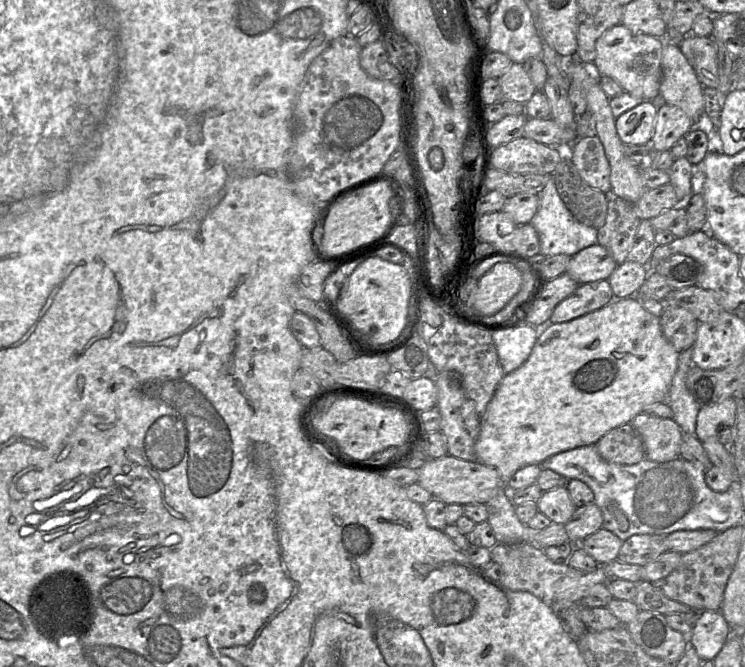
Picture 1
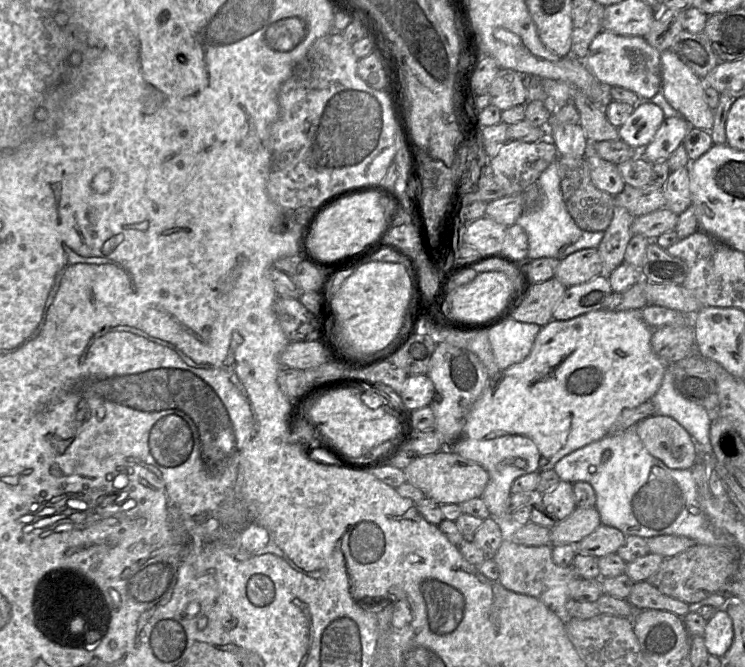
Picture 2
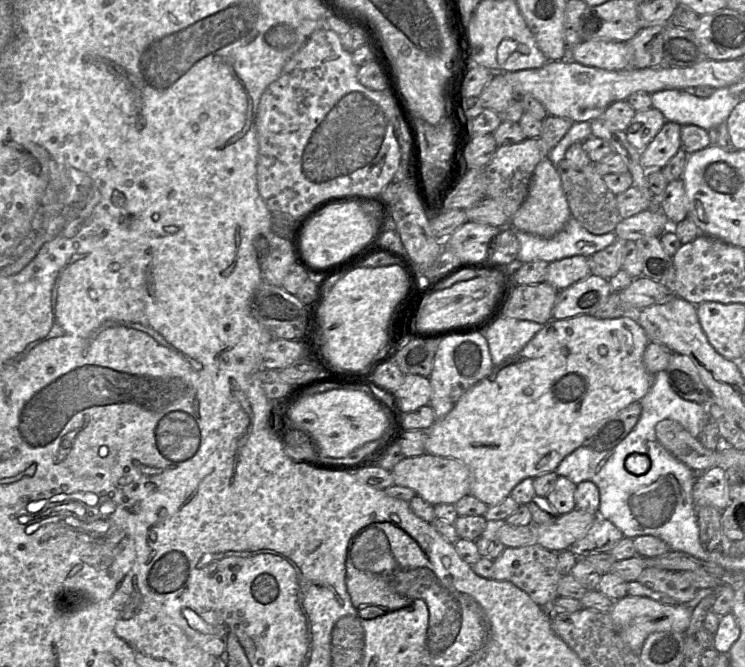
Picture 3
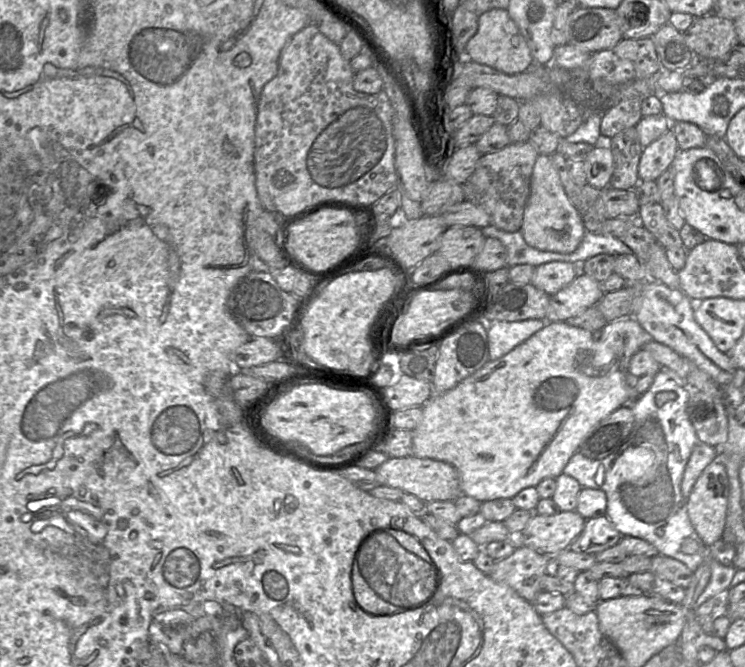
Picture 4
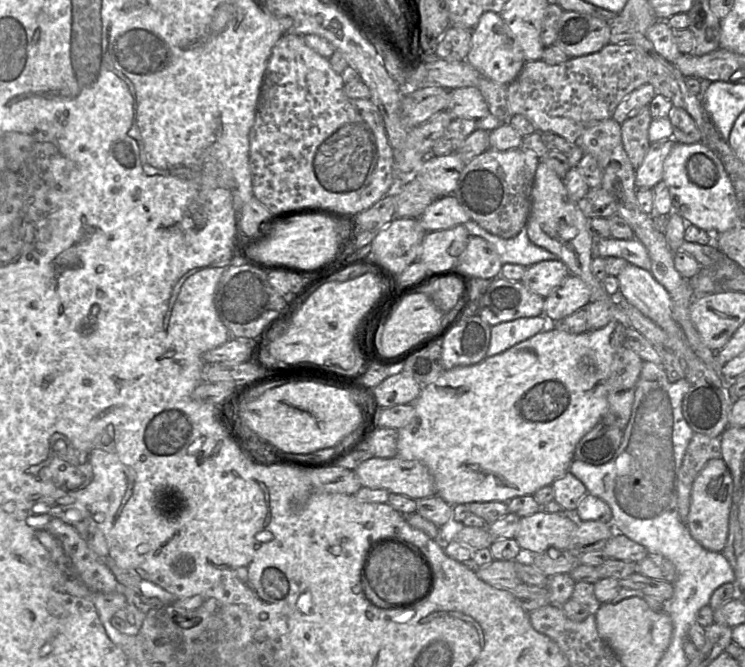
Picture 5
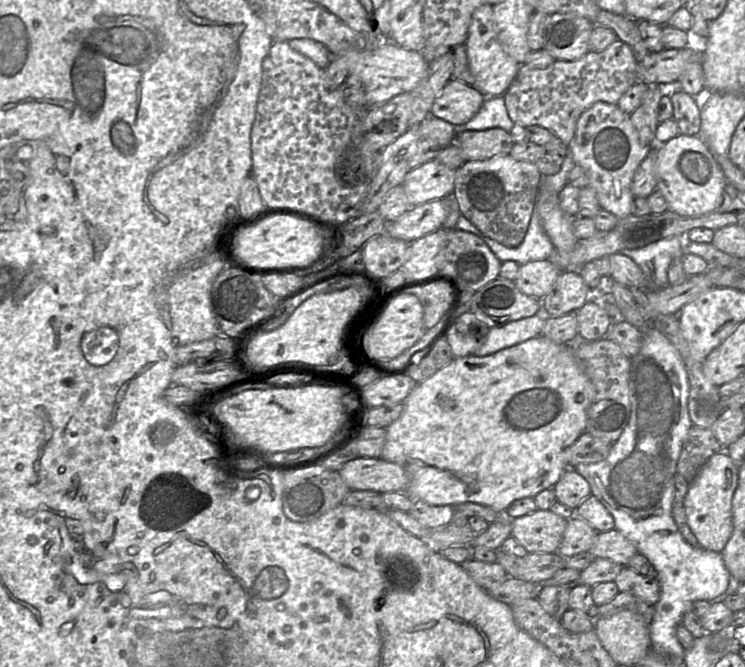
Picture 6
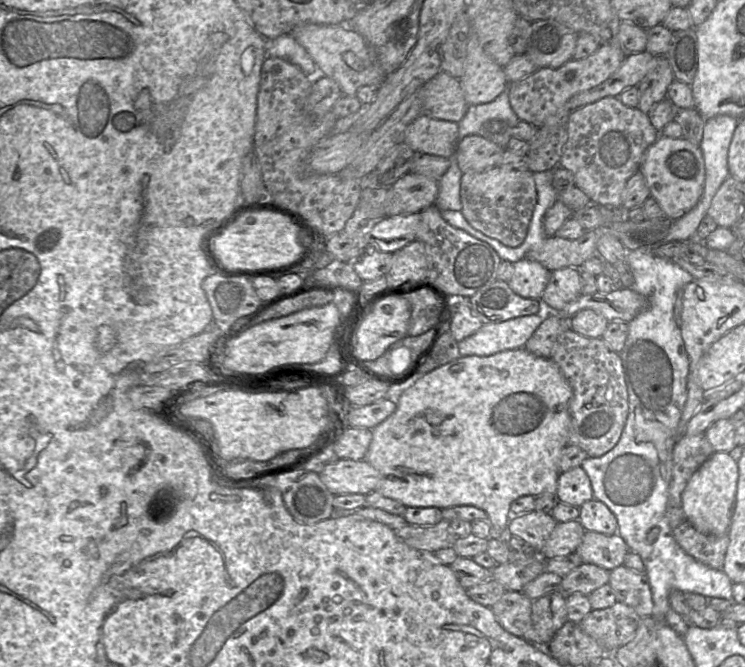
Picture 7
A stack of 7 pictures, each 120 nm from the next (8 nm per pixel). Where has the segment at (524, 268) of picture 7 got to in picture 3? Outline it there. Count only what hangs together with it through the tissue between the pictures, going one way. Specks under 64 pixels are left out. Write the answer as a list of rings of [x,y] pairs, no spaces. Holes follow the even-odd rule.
[[[575,255],[548,264],[545,281],[557,290],[563,290],[590,274],[588,257]]]

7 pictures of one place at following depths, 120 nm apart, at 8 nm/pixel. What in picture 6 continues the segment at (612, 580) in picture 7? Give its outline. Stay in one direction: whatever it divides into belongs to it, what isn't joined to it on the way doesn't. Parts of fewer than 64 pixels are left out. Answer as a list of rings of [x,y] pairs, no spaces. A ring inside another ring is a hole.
[[[624,566],[614,580],[619,591],[627,592],[639,598],[649,606],[654,606],[660,597],[660,584],[657,578],[641,575]]]

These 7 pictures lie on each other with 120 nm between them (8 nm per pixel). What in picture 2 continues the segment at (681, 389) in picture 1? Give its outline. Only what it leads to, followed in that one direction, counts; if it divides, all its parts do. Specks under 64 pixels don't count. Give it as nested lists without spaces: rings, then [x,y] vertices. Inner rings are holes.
[[[673,364],[664,374],[662,384],[651,399],[658,415],[674,418],[692,436],[699,450],[712,454],[710,427],[715,412],[709,412],[700,404],[685,398],[675,387]]]

